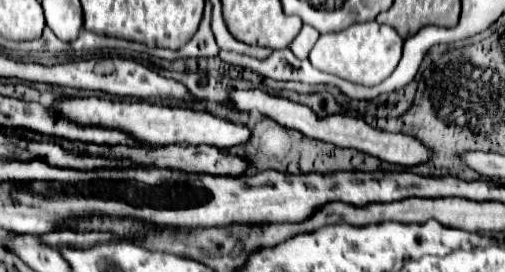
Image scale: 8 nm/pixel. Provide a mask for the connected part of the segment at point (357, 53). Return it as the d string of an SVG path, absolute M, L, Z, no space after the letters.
M369 20L369 22L351 24L349 28L345 28L341 32L321 34L309 54L309 60L315 68L319 68L323 72L335 74L335 76L351 80L355 84L375 86L375 84L383 82L387 76L391 76L391 72L399 64L401 46L403 46L403 38L397 34L397 30L393 26L377 24L375 20Z

